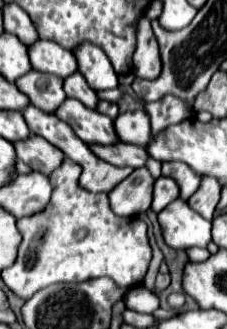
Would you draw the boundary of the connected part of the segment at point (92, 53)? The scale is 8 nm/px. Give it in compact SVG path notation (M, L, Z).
M83 43L81 47L77 47L75 57L79 61L81 75L87 79L91 89L105 91L105 89L115 89L119 85L113 65L99 47Z

